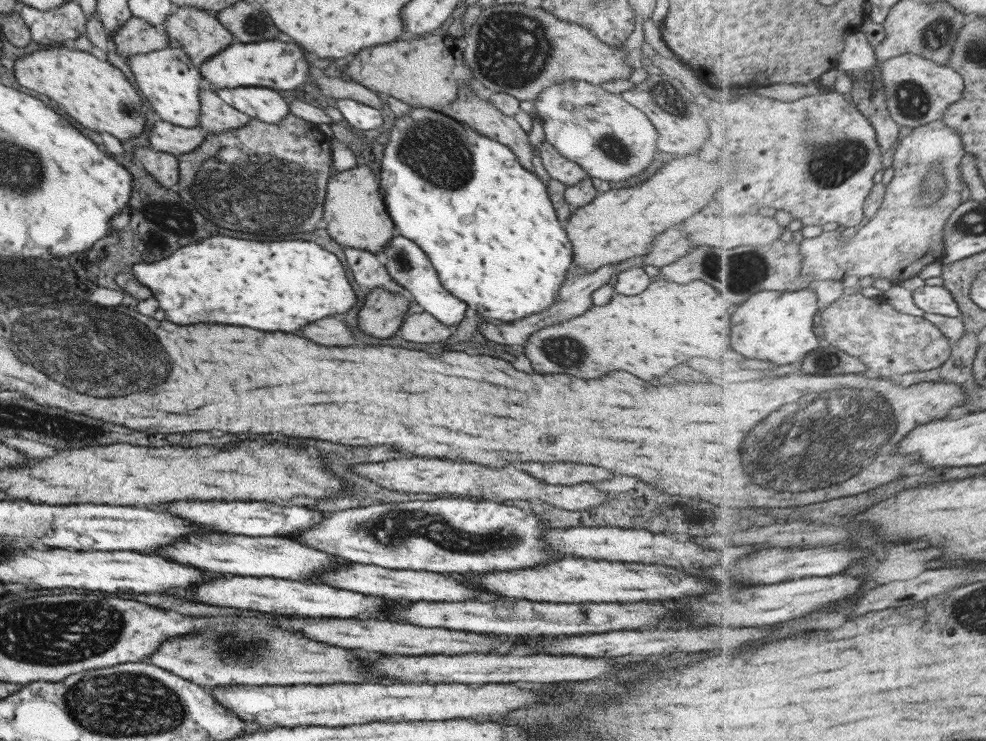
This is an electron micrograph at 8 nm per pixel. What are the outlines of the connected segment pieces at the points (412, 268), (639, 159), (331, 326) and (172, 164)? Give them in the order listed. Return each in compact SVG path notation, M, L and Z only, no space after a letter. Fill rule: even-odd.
M394 232L389 243L383 250L388 262L385 267L388 274L400 285L403 286L412 299L424 308L424 312L437 318L446 326L457 325L465 316L464 311L467 304L452 296L441 284L436 269L432 266L428 255L408 237Z
M567 80L545 88L534 100L534 111L542 120L545 139L568 160L579 164L590 177L624 183L652 162L658 133L652 121L639 108L626 102L621 93L604 90L601 85L584 80Z
M324 318L316 324L308 324L308 328L300 332L300 336L328 346L350 346L352 342L356 342L356 334L352 332L352 328L336 318Z
M150 147L135 149L135 156L163 187L175 189L179 182L179 160L177 155L155 151Z

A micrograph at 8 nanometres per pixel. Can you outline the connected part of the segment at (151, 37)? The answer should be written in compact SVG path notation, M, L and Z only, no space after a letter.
M134 16L113 32L112 41L114 42L110 46L113 47L113 51L124 58L161 50L168 42L170 45L174 44L166 32L160 33L154 25Z

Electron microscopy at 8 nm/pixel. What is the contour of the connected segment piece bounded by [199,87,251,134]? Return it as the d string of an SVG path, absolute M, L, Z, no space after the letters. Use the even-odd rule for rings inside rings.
M203 87L200 91L200 128L208 133L218 134L228 130L242 128L250 122L250 117L228 106L216 92L210 92L210 87Z

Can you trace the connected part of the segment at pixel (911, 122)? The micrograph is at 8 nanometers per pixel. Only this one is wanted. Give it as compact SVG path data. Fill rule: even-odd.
M910 53L880 62L878 67L889 92L890 110L902 127L914 129L943 120L947 110L965 95L964 77L950 64L940 64L922 55Z

